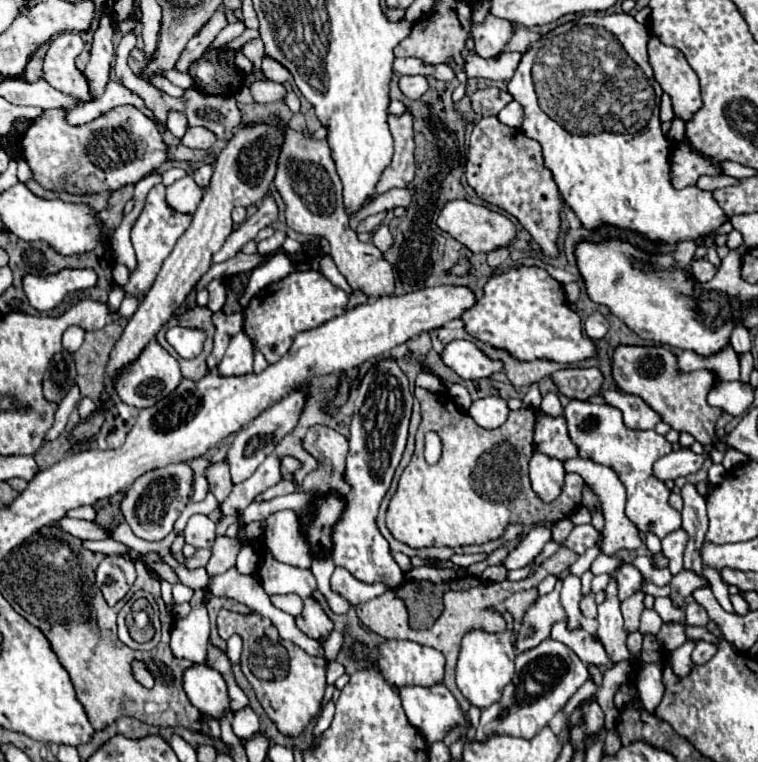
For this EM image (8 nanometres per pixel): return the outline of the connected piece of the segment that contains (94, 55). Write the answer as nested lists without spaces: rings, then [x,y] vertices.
[[[101,17],[99,29],[93,35],[93,47],[91,47],[91,59],[83,71],[83,75],[89,81],[89,91],[91,99],[99,99],[105,91],[105,85],[109,81],[109,71],[111,71],[111,61],[115,57],[113,49],[113,31],[115,23],[111,17]]]

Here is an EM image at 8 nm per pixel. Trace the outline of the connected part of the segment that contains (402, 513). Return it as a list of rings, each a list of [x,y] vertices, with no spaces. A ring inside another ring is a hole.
[[[421,387],[415,389],[415,395],[421,403],[415,453],[399,479],[397,493],[387,511],[387,527],[397,541],[415,549],[483,545],[499,539],[511,523],[531,527],[547,521],[555,523],[571,517],[581,505],[583,479],[575,473],[565,475],[563,491],[553,503],[543,503],[533,493],[527,465],[533,451],[535,413],[529,407],[511,411],[501,427],[489,431],[479,427],[447,395]],[[427,431],[439,433],[443,441],[443,457],[435,465],[429,465],[423,457],[423,437]]]

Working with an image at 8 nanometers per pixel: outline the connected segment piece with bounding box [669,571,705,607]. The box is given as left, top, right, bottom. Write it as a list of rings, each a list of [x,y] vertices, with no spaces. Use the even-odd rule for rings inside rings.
[[[681,571],[671,579],[671,601],[675,607],[685,605],[685,597],[689,597],[695,589],[699,589],[705,583],[703,577],[691,573],[691,571]]]

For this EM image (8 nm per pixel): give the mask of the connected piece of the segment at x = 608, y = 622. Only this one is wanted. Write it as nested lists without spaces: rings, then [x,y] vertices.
[[[611,577],[609,587],[605,589],[607,593],[607,601],[599,605],[599,629],[597,635],[607,651],[607,657],[611,659],[611,663],[621,663],[629,659],[629,651],[625,647],[625,629],[623,629],[623,617],[621,617],[621,601],[617,599],[617,581],[615,577]]]

